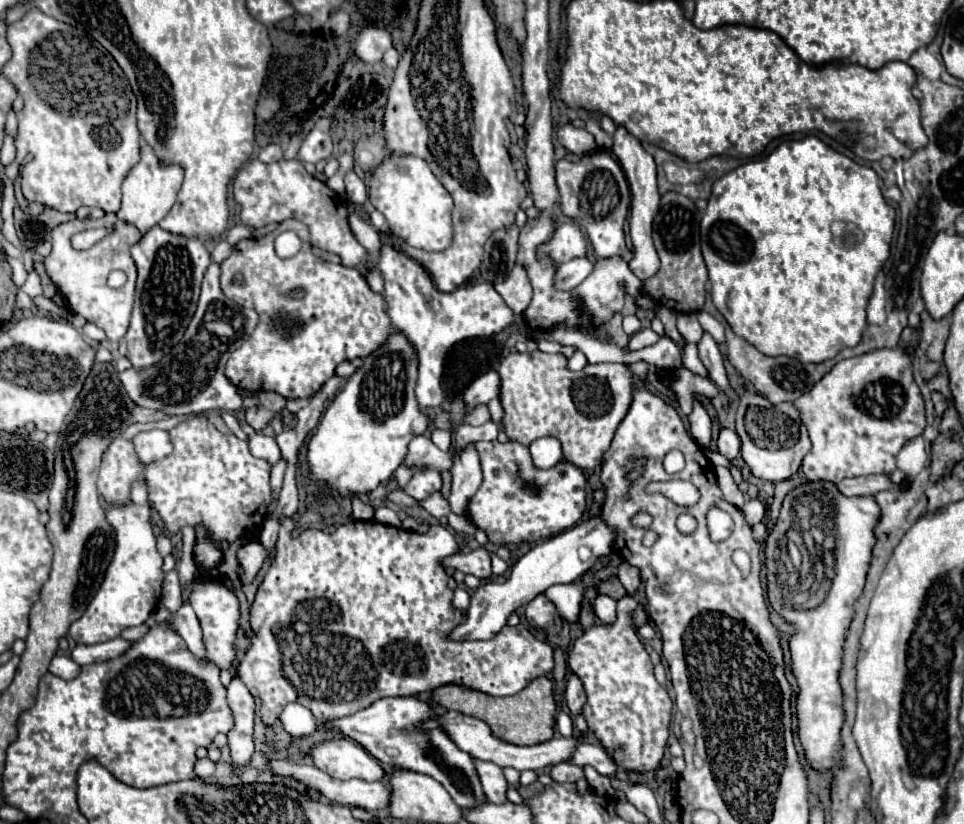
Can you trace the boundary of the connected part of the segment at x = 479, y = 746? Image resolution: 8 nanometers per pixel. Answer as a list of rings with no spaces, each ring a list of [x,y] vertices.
[[[446,711],[442,715],[438,715],[436,719],[432,721],[426,721],[422,725],[424,729],[434,729],[434,727],[442,727],[448,731],[448,735],[454,739],[454,743],[470,753],[472,757],[478,757],[478,759],[486,759],[486,761],[492,761],[500,767],[514,767],[518,771],[524,771],[524,769],[532,769],[532,771],[540,771],[544,769],[546,765],[556,765],[556,763],[562,763],[562,761],[570,761],[572,759],[572,753],[576,749],[576,745],[580,743],[582,737],[588,737],[592,735],[592,731],[588,729],[588,733],[578,733],[576,737],[568,737],[566,741],[554,741],[554,737],[546,743],[538,743],[538,745],[532,745],[532,747],[520,747],[520,745],[512,745],[512,743],[506,743],[502,741],[500,737],[496,737],[490,727],[476,719],[476,717],[468,717],[464,713],[458,713],[458,711]]]

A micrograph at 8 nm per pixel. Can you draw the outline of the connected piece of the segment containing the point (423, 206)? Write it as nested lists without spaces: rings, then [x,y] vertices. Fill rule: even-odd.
[[[414,155],[384,159],[374,167],[368,187],[370,203],[384,213],[396,239],[426,251],[444,251],[452,239],[452,197],[426,161]]]

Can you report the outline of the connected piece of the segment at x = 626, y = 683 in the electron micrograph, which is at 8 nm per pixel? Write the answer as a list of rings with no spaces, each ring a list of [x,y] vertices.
[[[632,597],[618,601],[618,619],[612,625],[592,625],[568,649],[568,667],[582,679],[588,695],[584,717],[602,747],[614,757],[618,767],[630,771],[656,769],[662,761],[668,741],[668,725],[672,701],[666,689],[652,673],[650,655],[644,651],[640,637],[630,621],[630,611],[636,609]]]

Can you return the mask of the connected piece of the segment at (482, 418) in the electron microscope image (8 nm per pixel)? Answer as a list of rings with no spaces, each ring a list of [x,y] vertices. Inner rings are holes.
[[[478,405],[476,409],[466,411],[464,417],[462,417],[462,423],[468,423],[468,425],[482,425],[486,421],[492,421],[488,405]]]

